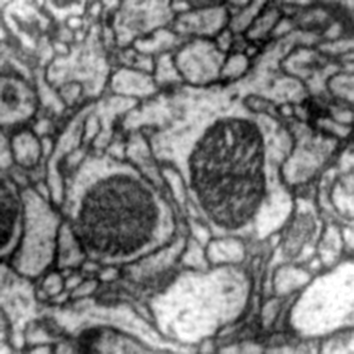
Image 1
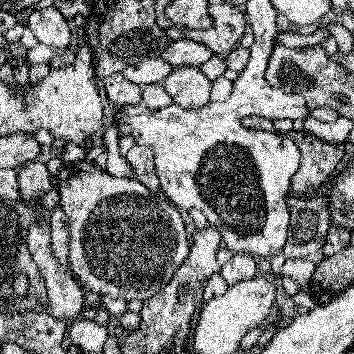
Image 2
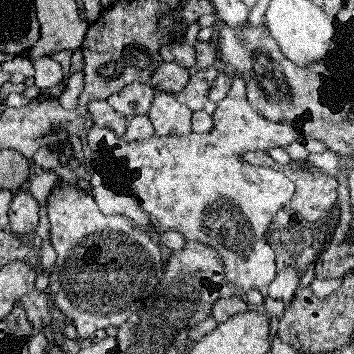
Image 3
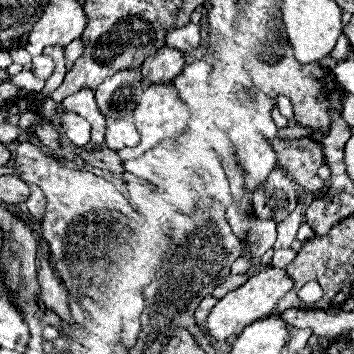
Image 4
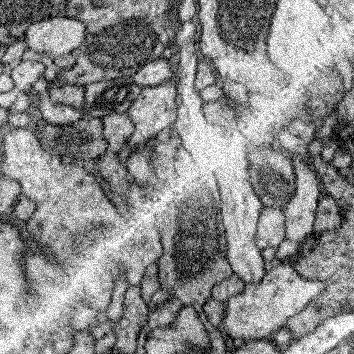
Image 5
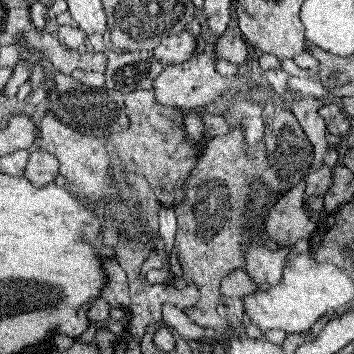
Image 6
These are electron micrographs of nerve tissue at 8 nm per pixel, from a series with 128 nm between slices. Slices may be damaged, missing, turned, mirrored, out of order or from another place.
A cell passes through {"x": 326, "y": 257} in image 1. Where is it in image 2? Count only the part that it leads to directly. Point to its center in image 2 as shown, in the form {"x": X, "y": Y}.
{"x": 337, "y": 238}

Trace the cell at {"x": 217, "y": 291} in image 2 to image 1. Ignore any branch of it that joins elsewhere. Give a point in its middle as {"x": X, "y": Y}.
{"x": 194, "y": 258}

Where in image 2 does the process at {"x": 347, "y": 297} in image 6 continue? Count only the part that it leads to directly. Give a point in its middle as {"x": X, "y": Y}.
{"x": 224, "y": 321}

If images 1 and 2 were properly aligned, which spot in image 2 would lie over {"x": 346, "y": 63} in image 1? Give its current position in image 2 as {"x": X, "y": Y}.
{"x": 328, "y": 76}

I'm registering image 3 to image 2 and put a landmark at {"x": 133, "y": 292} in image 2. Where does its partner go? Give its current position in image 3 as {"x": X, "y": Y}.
{"x": 103, "y": 319}

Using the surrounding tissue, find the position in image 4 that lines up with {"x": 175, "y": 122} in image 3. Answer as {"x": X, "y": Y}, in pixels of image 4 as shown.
{"x": 170, "y": 114}

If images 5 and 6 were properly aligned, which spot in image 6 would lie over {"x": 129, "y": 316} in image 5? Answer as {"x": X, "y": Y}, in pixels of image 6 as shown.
{"x": 138, "y": 314}

